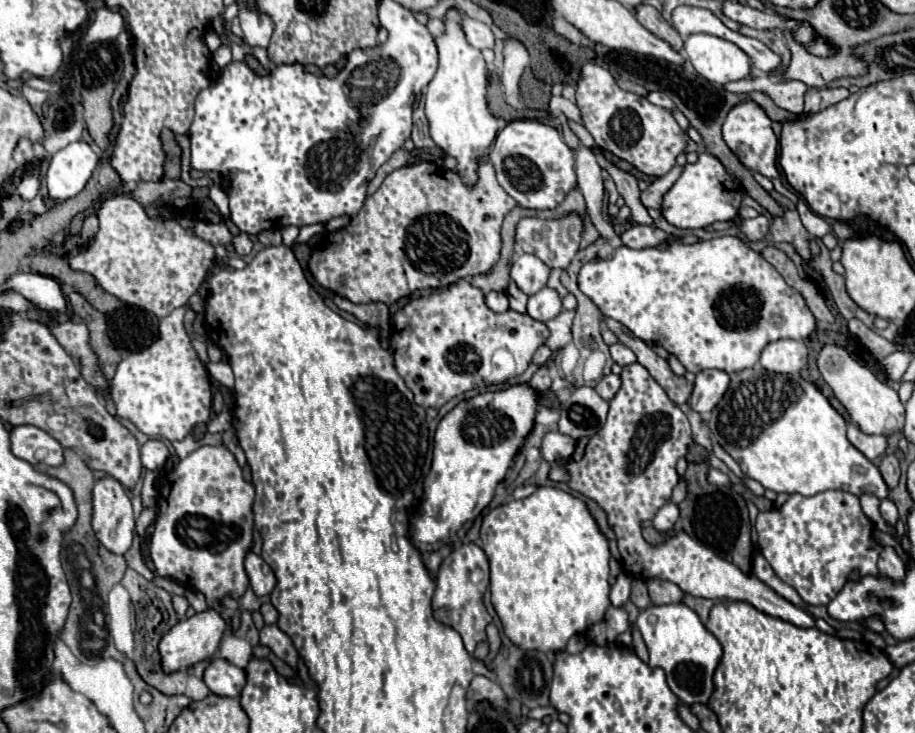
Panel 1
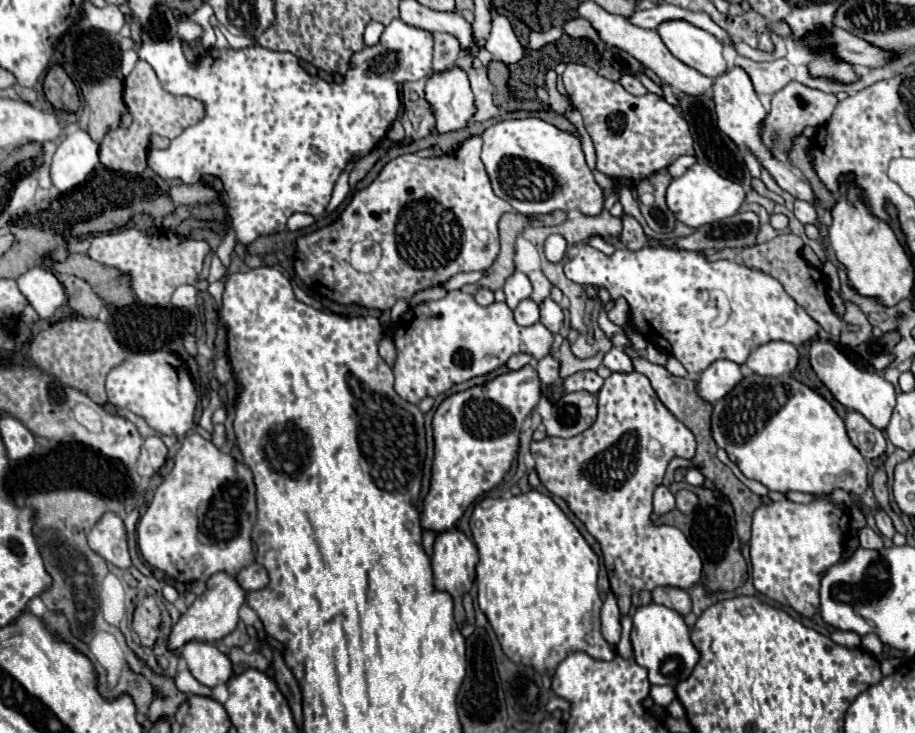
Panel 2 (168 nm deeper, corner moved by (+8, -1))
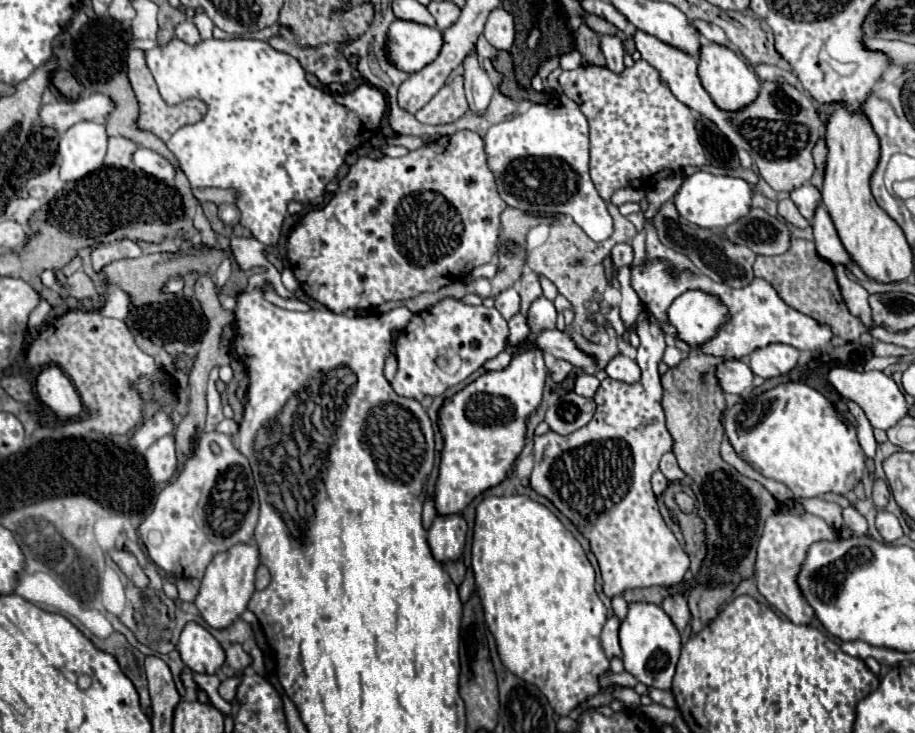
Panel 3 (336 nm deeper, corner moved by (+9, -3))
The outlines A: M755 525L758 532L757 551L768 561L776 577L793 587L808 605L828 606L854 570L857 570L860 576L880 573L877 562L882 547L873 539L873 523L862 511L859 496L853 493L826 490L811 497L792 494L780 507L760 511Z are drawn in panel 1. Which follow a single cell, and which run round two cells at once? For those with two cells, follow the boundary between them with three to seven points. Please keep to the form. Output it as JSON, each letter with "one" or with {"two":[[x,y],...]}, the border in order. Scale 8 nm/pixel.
{"A":"one"}

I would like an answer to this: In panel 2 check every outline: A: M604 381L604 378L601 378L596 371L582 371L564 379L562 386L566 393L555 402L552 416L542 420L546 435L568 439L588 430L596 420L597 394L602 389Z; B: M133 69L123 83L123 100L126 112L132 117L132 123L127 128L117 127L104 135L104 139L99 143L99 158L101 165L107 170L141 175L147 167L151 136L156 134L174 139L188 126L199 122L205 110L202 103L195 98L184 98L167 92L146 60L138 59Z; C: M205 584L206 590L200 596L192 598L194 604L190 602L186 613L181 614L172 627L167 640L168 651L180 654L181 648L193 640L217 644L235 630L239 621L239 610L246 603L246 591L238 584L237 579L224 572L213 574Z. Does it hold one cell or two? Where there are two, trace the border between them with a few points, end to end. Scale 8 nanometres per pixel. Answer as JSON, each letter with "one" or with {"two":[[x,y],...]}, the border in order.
{"A":{"two":[[566,393],[585,390],[596,395]]},"B":"one","C":"one"}

